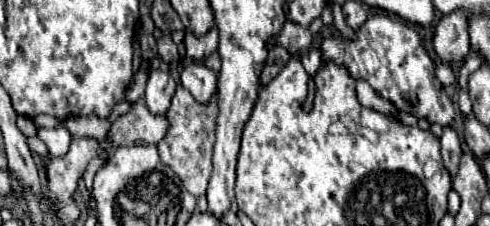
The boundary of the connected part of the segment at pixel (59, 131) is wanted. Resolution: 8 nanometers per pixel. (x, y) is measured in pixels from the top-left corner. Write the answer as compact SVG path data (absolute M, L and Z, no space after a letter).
M55 128L55 130L39 130L39 138L47 144L49 154L47 158L57 158L57 156L65 156L71 144L71 134L67 132L67 128Z

